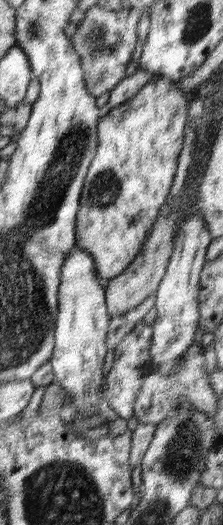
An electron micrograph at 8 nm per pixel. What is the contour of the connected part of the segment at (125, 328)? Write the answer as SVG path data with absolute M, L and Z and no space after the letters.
M151 295L143 301L142 305L138 308L124 314L110 319L107 331L107 353L105 361L103 362L103 380L107 377L109 369L111 369L114 362L114 351L117 344L123 340L123 338L133 330L144 318L152 316L154 312L154 306L156 305L155 295Z

